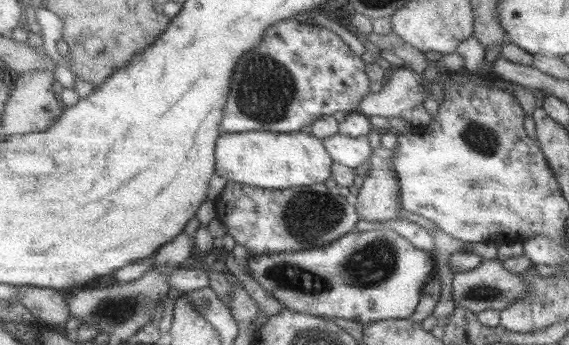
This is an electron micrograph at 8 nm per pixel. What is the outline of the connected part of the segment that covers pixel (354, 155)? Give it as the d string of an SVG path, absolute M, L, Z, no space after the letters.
M339 133L335 137L327 137L326 147L336 162L353 169L369 164L373 157L373 145L369 135L356 139Z

